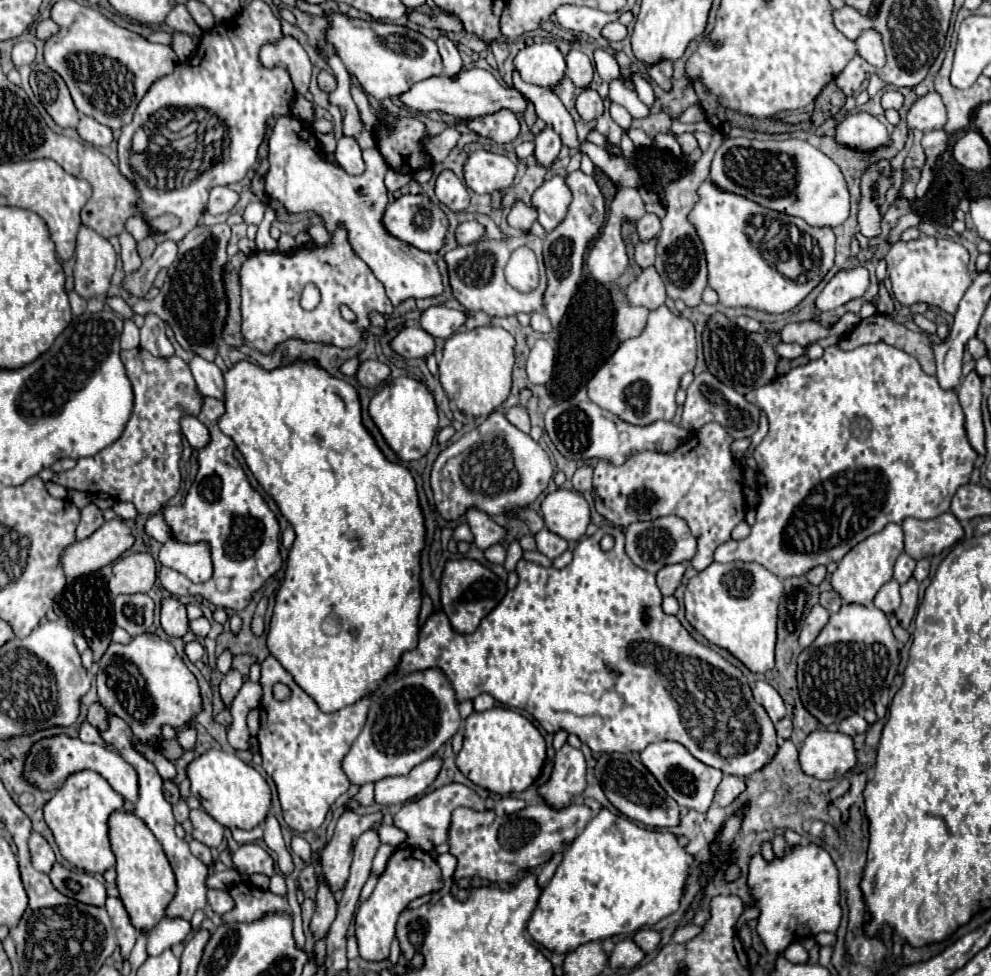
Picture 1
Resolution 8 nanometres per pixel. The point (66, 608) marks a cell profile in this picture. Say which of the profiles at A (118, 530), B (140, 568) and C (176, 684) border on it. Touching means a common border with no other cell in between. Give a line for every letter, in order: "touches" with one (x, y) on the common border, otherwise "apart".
A: touches (83, 574)
B: touches (109, 588)
C: touches (103, 654)

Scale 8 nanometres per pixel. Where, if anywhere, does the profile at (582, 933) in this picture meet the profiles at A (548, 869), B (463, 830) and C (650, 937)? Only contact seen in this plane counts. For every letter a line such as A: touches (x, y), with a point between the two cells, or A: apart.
A: touches (555, 869)
B: touches (579, 834)
C: touches (639, 929)

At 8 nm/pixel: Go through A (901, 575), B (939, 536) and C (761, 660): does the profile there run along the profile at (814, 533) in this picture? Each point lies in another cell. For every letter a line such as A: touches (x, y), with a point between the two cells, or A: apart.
A: apart
B: touches (925, 518)
C: touches (749, 562)

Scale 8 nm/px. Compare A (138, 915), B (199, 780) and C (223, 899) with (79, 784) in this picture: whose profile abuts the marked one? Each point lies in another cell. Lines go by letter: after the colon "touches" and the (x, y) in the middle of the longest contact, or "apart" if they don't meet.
A: touches (109, 838)
B: apart
C: apart

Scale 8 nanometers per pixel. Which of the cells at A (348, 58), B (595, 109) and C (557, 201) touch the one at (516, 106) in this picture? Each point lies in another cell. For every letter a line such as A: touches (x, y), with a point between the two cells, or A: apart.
A: touches (419, 81)
B: apart
C: apart

